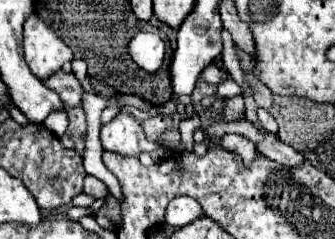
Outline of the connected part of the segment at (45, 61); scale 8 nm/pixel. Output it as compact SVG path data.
M38 16L26 18L24 54L32 74L40 80L46 80L48 74L58 72L64 62L72 60L70 48L66 48L66 44L62 44L62 40L58 40L58 36L54 36L54 32Z

